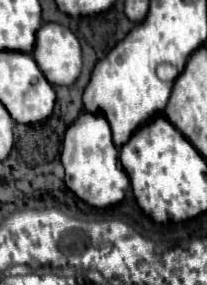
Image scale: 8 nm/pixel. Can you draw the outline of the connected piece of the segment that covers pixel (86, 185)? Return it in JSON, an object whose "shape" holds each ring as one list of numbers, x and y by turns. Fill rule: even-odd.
{"shape":[[81,112,79,118,65,130,61,164,65,168,65,184,83,202,95,208,107,208,125,198,129,176,119,164,119,150,111,140,111,128,101,112]]}

